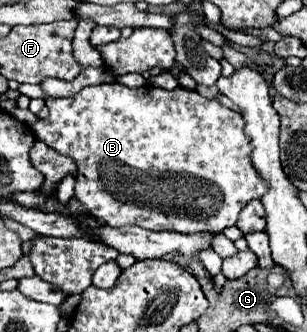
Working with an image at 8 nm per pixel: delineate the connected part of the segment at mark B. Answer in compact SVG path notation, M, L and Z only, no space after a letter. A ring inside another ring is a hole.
M102 83L84 87L66 99L46 97L38 85L20 85L18 93L44 99L50 115L34 123L32 133L78 163L74 197L92 217L110 227L138 225L150 231L176 231L184 235L222 233L238 221L248 201L266 195L268 185L258 177L250 161L250 141L242 133L242 115L196 91L184 87L166 91L150 85L130 89L120 83Z

